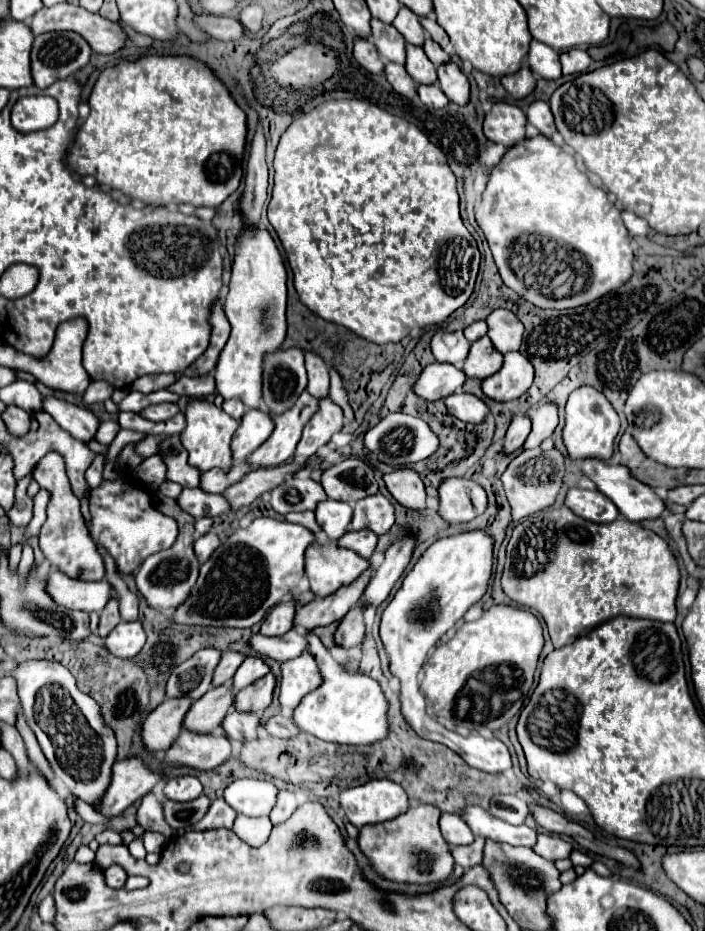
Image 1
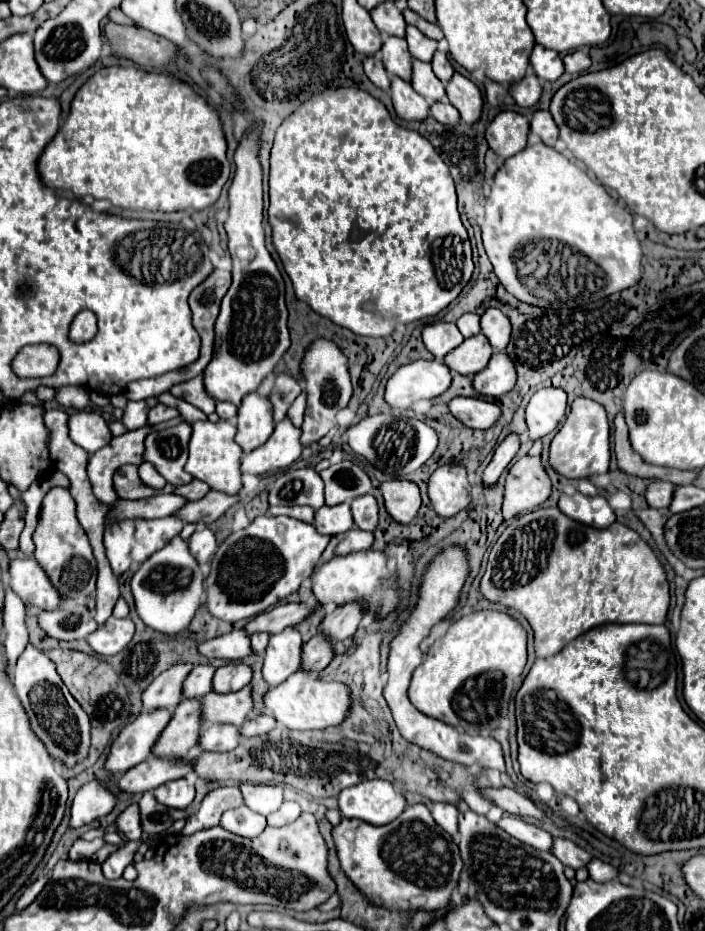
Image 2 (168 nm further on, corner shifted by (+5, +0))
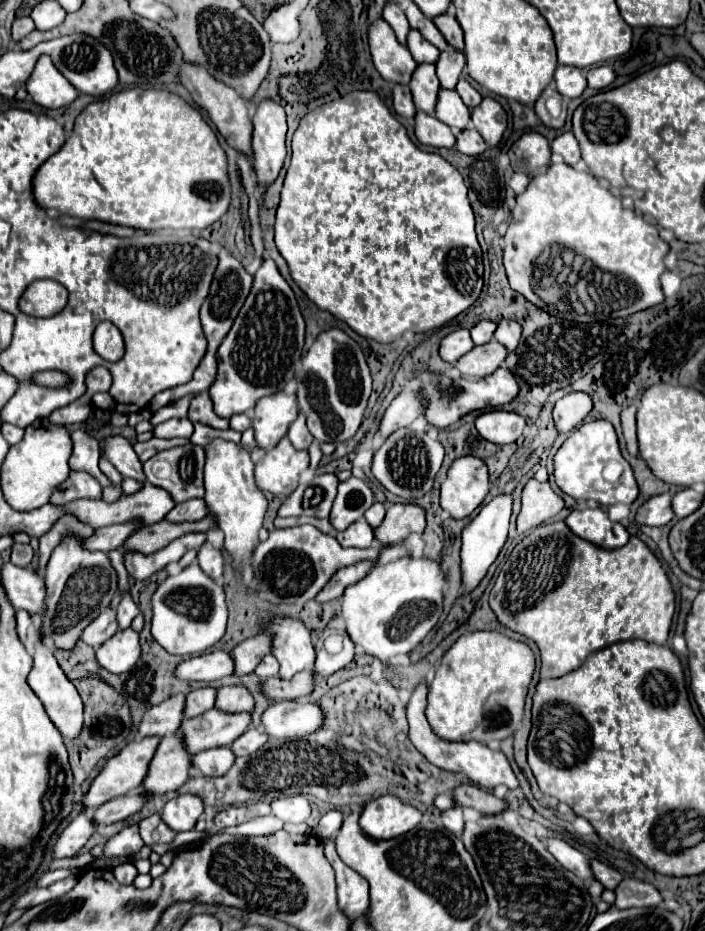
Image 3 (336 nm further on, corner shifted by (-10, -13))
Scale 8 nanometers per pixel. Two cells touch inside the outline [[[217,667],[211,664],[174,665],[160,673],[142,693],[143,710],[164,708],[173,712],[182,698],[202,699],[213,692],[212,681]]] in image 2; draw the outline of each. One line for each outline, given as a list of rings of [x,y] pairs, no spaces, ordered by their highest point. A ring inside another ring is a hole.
[[[182,663],[160,673],[142,693],[143,710],[164,708],[173,712],[184,698],[184,681],[193,667],[195,666],[190,663]]]
[[[201,664],[193,667],[184,681],[184,698],[202,699],[204,695],[213,692],[212,681],[217,667],[211,664]]]

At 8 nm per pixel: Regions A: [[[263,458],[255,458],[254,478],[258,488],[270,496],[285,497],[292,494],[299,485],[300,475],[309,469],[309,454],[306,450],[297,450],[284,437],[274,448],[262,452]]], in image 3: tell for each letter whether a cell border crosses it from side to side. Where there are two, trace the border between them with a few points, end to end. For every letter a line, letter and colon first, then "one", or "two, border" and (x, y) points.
A: one

